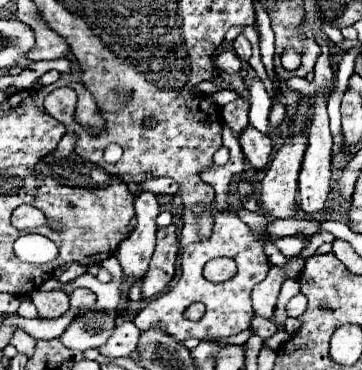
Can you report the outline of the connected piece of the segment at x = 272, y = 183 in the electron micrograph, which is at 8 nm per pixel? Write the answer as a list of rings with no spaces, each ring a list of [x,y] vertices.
[[[300,133],[300,135],[294,135],[290,137],[274,155],[274,161],[266,173],[266,177],[261,181],[261,203],[260,211],[256,213],[250,213],[246,209],[240,209],[236,215],[246,223],[250,225],[250,229],[256,233],[256,235],[268,235],[266,231],[266,225],[268,225],[268,217],[276,217],[276,219],[286,219],[286,217],[294,217],[296,215],[296,187],[298,187],[298,169],[300,169],[300,163],[302,163],[302,157],[304,157],[304,151],[306,151],[306,135]]]

